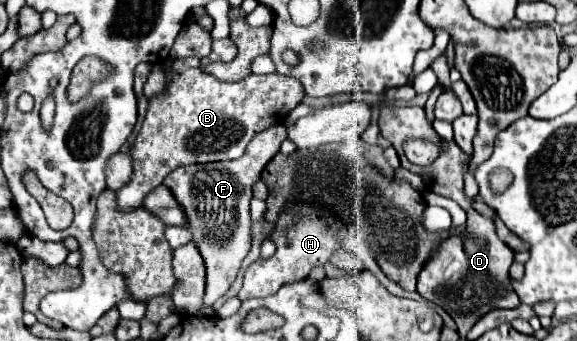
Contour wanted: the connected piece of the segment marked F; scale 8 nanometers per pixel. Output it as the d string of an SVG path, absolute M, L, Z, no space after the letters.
M283 124L271 126L251 140L241 158L229 162L179 166L163 182L165 186L171 188L171 192L183 206L193 232L193 242L197 242L199 252L207 266L205 308L199 316L213 316L213 302L229 290L243 258L251 248L251 236L249 236L249 226L251 226L249 200L253 196L251 186L259 180L259 174L269 162L269 158L273 158L279 152L279 146L285 138L287 132Z

